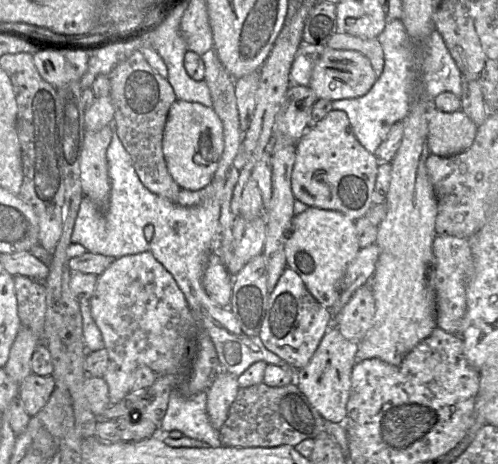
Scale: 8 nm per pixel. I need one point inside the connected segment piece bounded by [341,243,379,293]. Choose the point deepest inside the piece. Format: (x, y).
(359, 271)

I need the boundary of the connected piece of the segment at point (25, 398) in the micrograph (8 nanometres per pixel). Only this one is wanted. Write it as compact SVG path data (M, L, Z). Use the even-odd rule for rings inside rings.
M32 372L19 384L19 398L30 417L43 408L55 387L52 375L40 376Z

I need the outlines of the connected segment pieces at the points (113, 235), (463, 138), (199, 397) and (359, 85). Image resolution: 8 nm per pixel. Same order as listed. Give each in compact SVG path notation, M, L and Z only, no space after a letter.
M111 121L109 126L112 129L112 139L107 149L108 173L111 183L109 204L105 211L101 211L89 198L84 197L82 199L71 235L72 243L84 246L89 252L114 259L150 252L174 277L194 317L201 321L208 332L217 351L220 370L239 377L253 363L264 361L267 365L276 365L288 371L292 376L291 383L297 385L297 372L299 369L292 368L283 359L266 349L259 336L248 336L243 333L230 308L217 304L209 297L203 287L203 273L209 255L215 251L215 244L219 239L221 198L209 198L200 205L185 207L152 193L140 181L133 166L132 158L118 136L115 121Z
M432 105L427 111L429 152L451 156L468 149L475 138L477 125L461 110L443 112Z
M173 389L159 426L167 432L178 430L183 436L202 441L208 447L220 447L219 430L211 425L206 404L206 391L187 398Z
M327 47L316 60L308 86L317 98L330 101L355 98L366 94L376 80L370 61L354 50L337 50Z

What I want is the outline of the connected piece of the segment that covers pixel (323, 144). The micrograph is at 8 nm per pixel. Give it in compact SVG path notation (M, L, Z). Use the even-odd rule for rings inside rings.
M332 109L303 133L296 144L296 157L291 176L296 200L308 207L340 211L356 221L372 206L379 160L356 139L347 114Z

